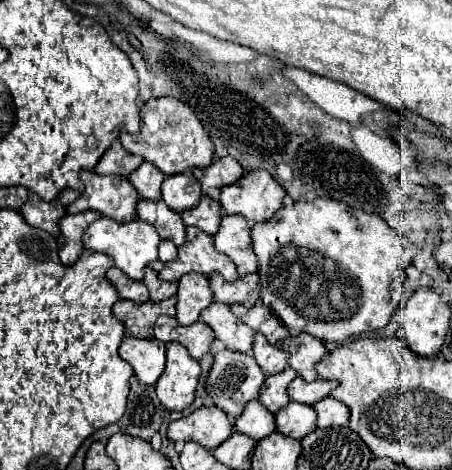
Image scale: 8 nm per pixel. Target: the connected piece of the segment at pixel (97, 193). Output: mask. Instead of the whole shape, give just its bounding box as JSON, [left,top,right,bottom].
[68,170,138,222]

